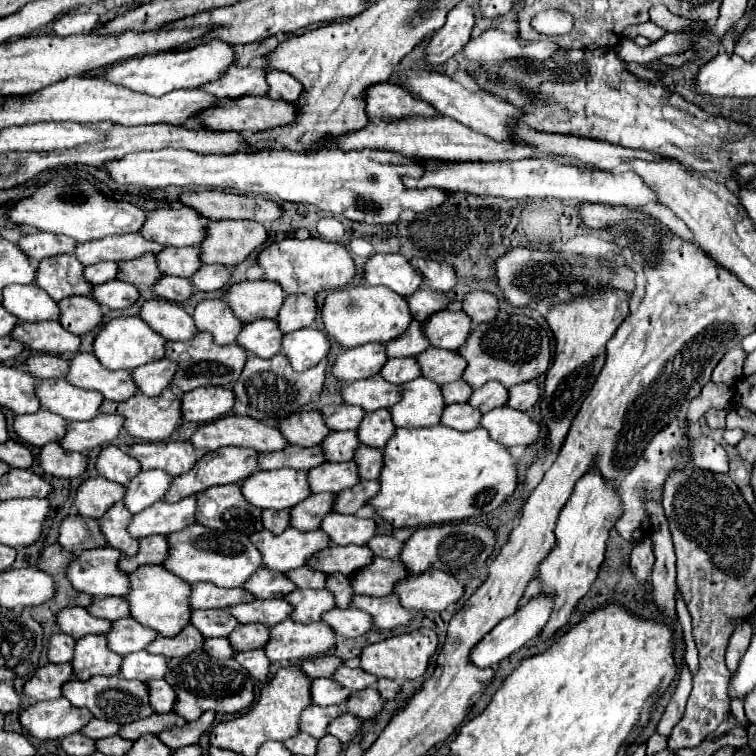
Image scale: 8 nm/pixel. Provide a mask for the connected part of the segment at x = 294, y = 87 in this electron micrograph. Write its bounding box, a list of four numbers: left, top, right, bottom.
[266,71,302,103]

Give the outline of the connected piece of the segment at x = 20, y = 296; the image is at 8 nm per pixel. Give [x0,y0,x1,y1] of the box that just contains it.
[2,285,58,321]

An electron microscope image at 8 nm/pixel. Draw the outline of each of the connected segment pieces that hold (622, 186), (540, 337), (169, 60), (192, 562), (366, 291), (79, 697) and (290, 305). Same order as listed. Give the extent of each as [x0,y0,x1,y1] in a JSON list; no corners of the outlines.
[[404,159,656,207],[458,303,552,389],[102,39,236,97],[162,525,260,587],[322,285,412,347],[62,675,154,725],[276,295,316,333]]

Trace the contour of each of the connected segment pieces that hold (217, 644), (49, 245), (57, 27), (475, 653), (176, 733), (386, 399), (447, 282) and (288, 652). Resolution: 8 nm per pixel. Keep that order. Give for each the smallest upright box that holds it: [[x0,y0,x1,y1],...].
[[204,637,234,659],[20,233,76,261],[54,11,100,37],[470,597,552,669],[156,711,216,749],[340,375,400,413],[410,259,458,293],[264,619,336,663]]

